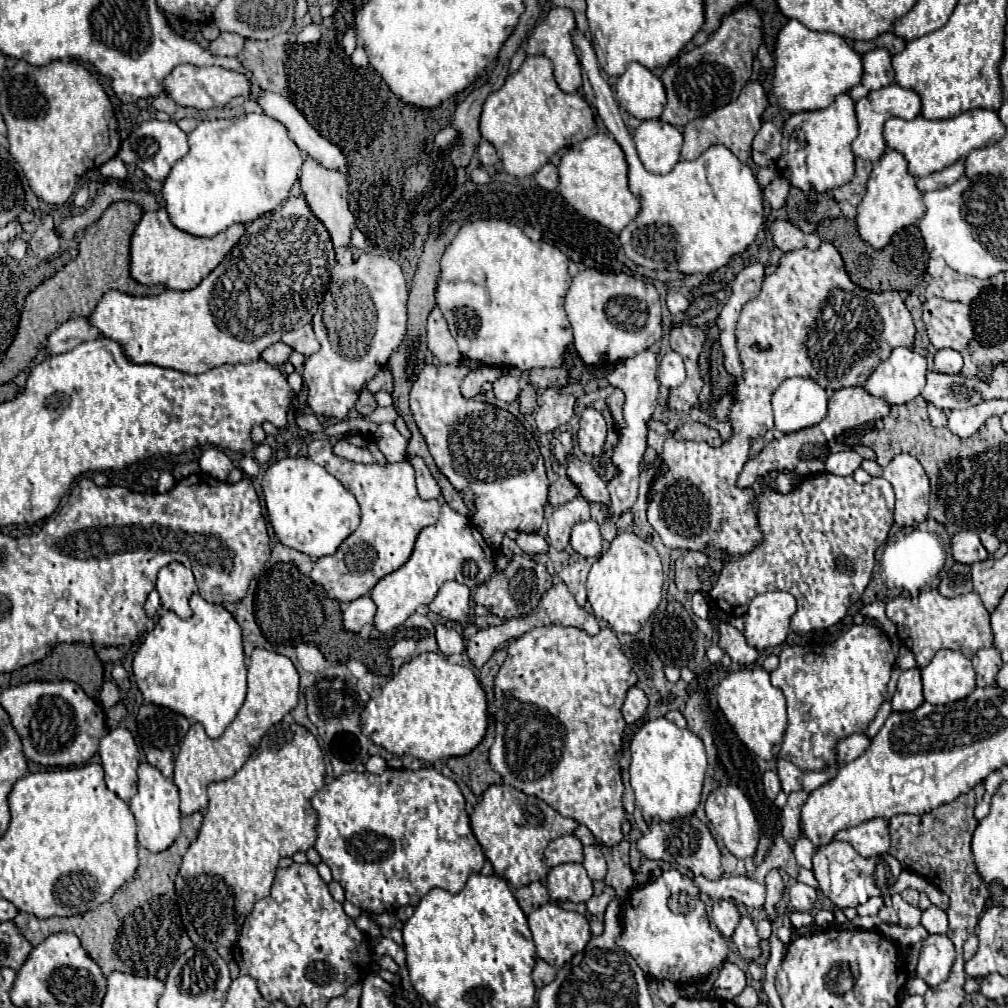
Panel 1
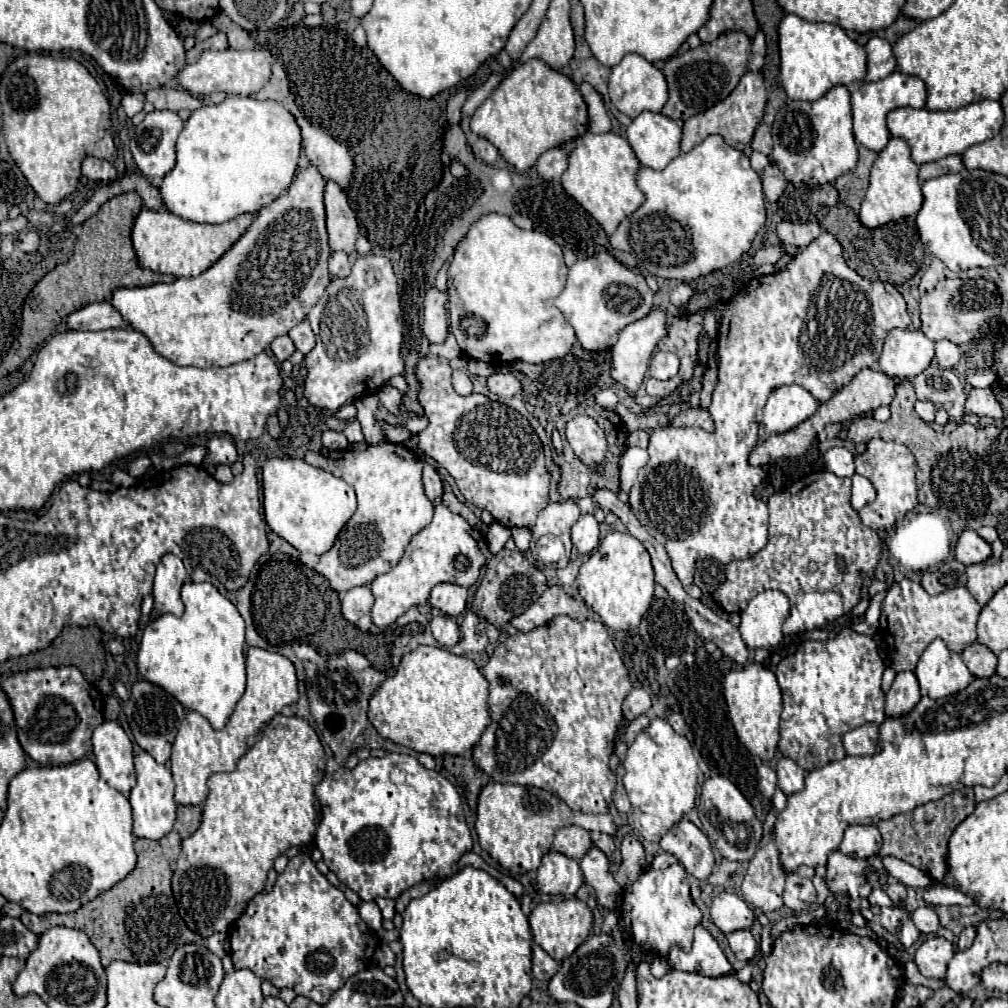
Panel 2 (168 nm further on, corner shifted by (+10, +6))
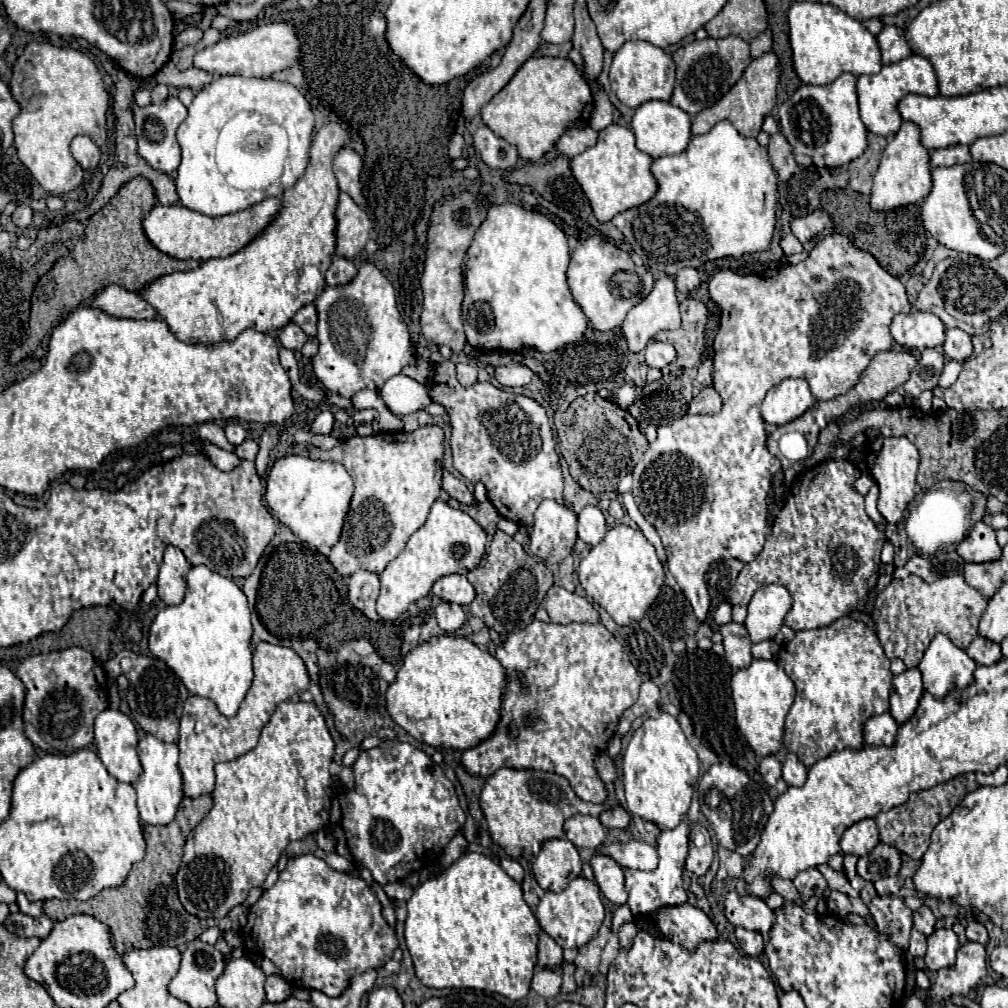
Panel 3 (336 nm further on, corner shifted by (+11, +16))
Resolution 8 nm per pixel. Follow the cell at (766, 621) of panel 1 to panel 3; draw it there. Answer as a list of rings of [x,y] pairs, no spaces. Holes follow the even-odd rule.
[[[780,584],[760,586],[748,604],[748,616],[744,620],[744,626],[752,642],[774,638],[790,606],[792,596],[784,586]]]

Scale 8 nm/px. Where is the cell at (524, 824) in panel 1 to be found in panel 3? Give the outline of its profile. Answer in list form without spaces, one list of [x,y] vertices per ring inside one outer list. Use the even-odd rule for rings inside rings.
[[[500,768],[486,780],[480,794],[480,808],[484,812],[492,842],[506,850],[506,854],[512,858],[520,858],[524,854],[536,856],[542,842],[550,838],[564,838],[562,824],[566,818],[574,814],[600,814],[600,810],[606,810],[604,806],[592,806],[576,798],[564,776],[512,768]],[[540,782],[542,788],[538,788]]]

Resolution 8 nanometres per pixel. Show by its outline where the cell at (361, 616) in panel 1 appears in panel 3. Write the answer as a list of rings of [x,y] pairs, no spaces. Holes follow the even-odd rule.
[[[360,570],[348,578],[348,602],[356,610],[366,614],[370,620],[378,618],[374,610],[378,590],[380,590],[380,582],[378,582],[378,574],[374,572]]]

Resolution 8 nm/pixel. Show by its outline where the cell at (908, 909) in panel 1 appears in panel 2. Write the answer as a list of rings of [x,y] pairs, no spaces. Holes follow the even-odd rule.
[[[909,920],[909,922],[905,922],[905,926],[899,930],[897,936],[899,936],[899,940],[909,948],[909,946],[913,946],[913,944],[917,942],[919,934],[921,934],[921,932],[919,932],[919,930],[915,928],[915,924]]]

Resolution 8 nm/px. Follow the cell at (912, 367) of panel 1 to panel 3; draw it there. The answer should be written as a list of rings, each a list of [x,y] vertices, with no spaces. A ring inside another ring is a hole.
[[[914,310],[910,314],[898,314],[890,324],[890,334],[898,346],[922,352],[944,342],[944,324],[934,314]]]

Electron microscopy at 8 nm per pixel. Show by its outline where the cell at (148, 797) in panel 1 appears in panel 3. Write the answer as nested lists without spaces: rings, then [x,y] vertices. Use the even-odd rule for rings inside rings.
[[[146,734],[138,744],[138,756],[142,762],[142,776],[132,784],[138,794],[138,810],[140,820],[144,824],[170,824],[174,820],[174,814],[178,810],[178,804],[182,800],[182,776],[178,770],[178,746],[176,742],[166,744],[154,738],[152,734]]]

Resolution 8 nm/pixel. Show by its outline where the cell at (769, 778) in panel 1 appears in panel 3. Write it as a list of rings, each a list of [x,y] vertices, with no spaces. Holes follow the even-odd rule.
[[[766,756],[766,758],[762,758],[762,762],[760,762],[760,774],[762,774],[762,778],[770,784],[770,786],[774,786],[776,784],[776,780],[780,778],[780,772],[782,770],[782,764],[776,760],[776,756]]]

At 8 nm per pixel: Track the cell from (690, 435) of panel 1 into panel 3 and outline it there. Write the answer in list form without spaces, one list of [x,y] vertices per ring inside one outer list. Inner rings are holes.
[[[712,386],[704,388],[698,396],[692,398],[690,406],[688,406],[688,414],[716,414],[722,408],[722,400],[716,394],[716,390]]]

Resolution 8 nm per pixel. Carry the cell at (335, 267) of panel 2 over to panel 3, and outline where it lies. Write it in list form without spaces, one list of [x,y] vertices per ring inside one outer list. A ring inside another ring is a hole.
[[[334,256],[332,264],[326,272],[326,284],[328,286],[336,286],[336,284],[346,284],[354,278],[356,274],[356,266],[352,260],[342,258],[342,256]]]

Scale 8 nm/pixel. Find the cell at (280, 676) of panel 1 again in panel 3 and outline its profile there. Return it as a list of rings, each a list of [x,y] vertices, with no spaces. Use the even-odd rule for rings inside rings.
[[[260,642],[254,648],[252,662],[254,662],[254,680],[234,718],[212,716],[212,702],[208,698],[190,696],[184,704],[184,712],[180,718],[180,736],[178,736],[178,748],[180,748],[178,768],[182,772],[184,796],[188,798],[212,794],[214,764],[234,760],[252,750],[258,742],[262,726],[270,720],[276,706],[284,700],[290,700],[296,694],[302,694],[308,688],[306,666],[302,658],[290,648]]]

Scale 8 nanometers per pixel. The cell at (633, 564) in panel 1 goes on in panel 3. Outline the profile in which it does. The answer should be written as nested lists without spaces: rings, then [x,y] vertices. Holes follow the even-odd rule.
[[[620,524],[610,528],[604,540],[580,560],[578,580],[588,598],[598,602],[616,624],[626,626],[630,620],[642,620],[650,604],[658,598],[664,582],[664,568],[654,552],[654,546],[644,538],[644,534],[636,528]]]

